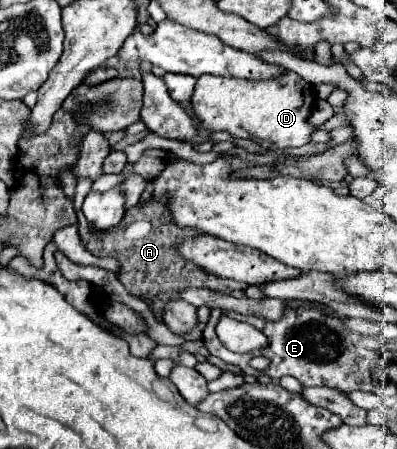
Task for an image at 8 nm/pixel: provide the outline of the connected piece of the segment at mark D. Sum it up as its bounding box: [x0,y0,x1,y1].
[192,70,316,150]

